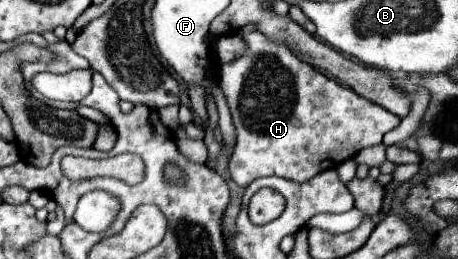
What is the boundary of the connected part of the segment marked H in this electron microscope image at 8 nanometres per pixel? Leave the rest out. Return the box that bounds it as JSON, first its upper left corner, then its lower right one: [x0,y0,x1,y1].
[218,31,400,187]

